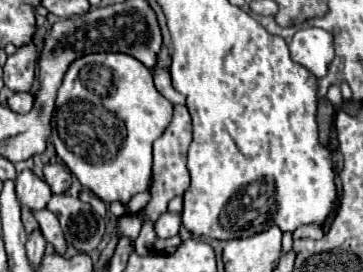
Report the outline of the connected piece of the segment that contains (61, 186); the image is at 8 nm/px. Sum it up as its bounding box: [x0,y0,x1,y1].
[43,164,71,194]

